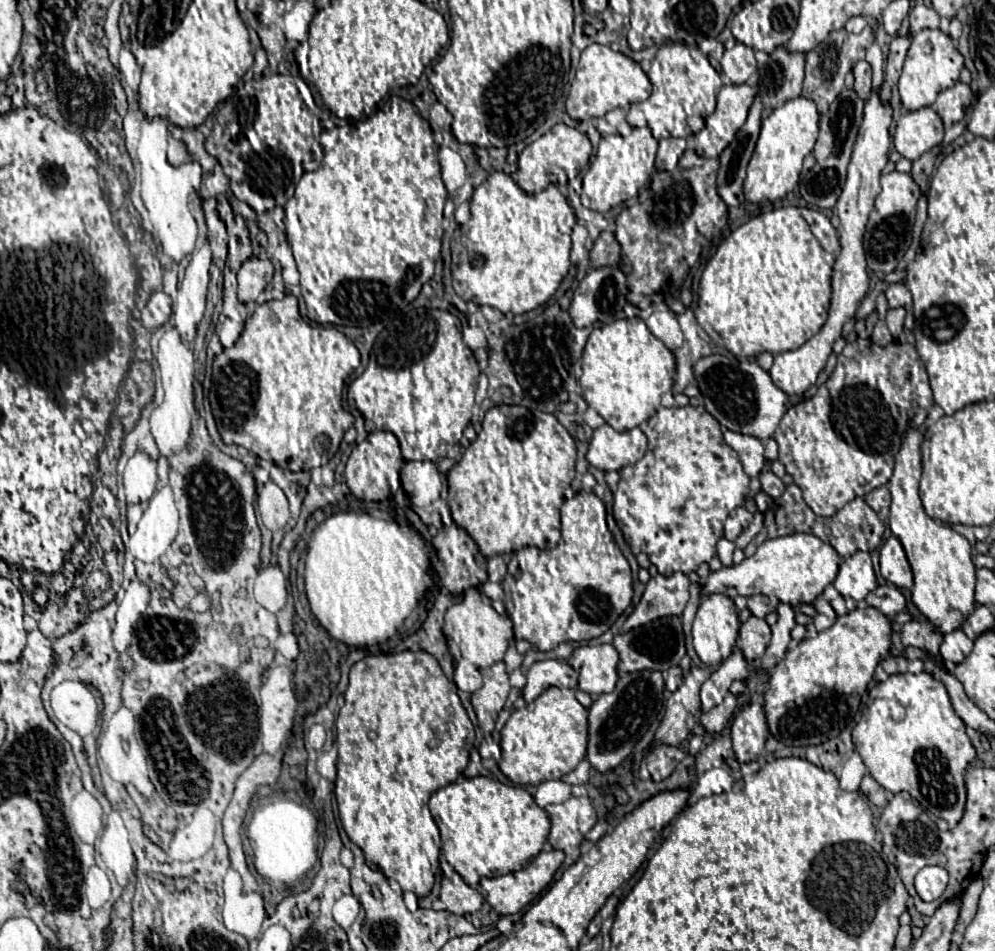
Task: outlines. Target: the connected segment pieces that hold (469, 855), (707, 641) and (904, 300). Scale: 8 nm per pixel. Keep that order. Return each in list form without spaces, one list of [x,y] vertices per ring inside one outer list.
[[[471,777],[463,781],[455,781],[439,791],[435,791],[429,799],[431,815],[441,831],[443,839],[443,857],[447,863],[463,877],[463,881],[471,887],[477,887],[481,877],[499,877],[513,871],[521,871],[533,861],[549,835],[549,817],[535,803],[533,795],[521,787],[503,785],[491,777]]]
[[[711,593],[705,595],[697,617],[693,621],[693,647],[699,655],[699,659],[705,665],[719,665],[723,659],[731,655],[731,651],[737,647],[737,637],[739,637],[739,619],[737,619],[737,607],[727,595]]]
[[[901,283],[897,285],[891,285],[887,291],[885,291],[885,297],[889,301],[889,307],[895,309],[895,307],[905,307],[911,303],[911,295],[909,295],[909,289]]]

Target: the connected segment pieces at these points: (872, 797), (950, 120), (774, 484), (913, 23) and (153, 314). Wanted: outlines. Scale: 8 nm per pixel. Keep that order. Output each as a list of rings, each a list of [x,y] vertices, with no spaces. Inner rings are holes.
[[[865,775],[863,777],[863,783],[861,783],[861,793],[875,805],[875,807],[885,807],[887,803],[887,793],[885,789],[871,777],[871,775]]]
[[[955,83],[951,89],[939,93],[937,101],[933,103],[933,111],[937,111],[947,129],[965,117],[965,111],[971,105],[971,95],[969,85],[963,83]]]
[[[761,471],[759,481],[761,481],[761,491],[765,491],[769,497],[779,497],[785,489],[785,483],[773,471]]]
[[[915,5],[909,13],[909,39],[913,39],[913,35],[917,35],[917,31],[923,29],[935,29],[939,25],[939,15],[935,13],[935,9],[925,7],[925,5]]]
[[[163,291],[151,293],[143,315],[145,315],[145,327],[147,329],[155,329],[159,325],[165,325],[171,317],[171,297]]]

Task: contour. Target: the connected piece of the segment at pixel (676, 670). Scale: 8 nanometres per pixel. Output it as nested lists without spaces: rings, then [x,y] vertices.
[[[679,666],[669,669],[665,680],[665,688],[670,692],[675,692],[682,684],[682,670]]]

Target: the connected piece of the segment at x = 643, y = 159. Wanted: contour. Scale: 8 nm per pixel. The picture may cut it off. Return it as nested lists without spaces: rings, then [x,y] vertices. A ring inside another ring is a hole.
[[[633,129],[629,137],[605,135],[601,137],[595,161],[583,177],[583,193],[591,199],[591,209],[605,213],[611,207],[631,199],[647,183],[655,169],[657,139],[651,135],[651,129]]]

